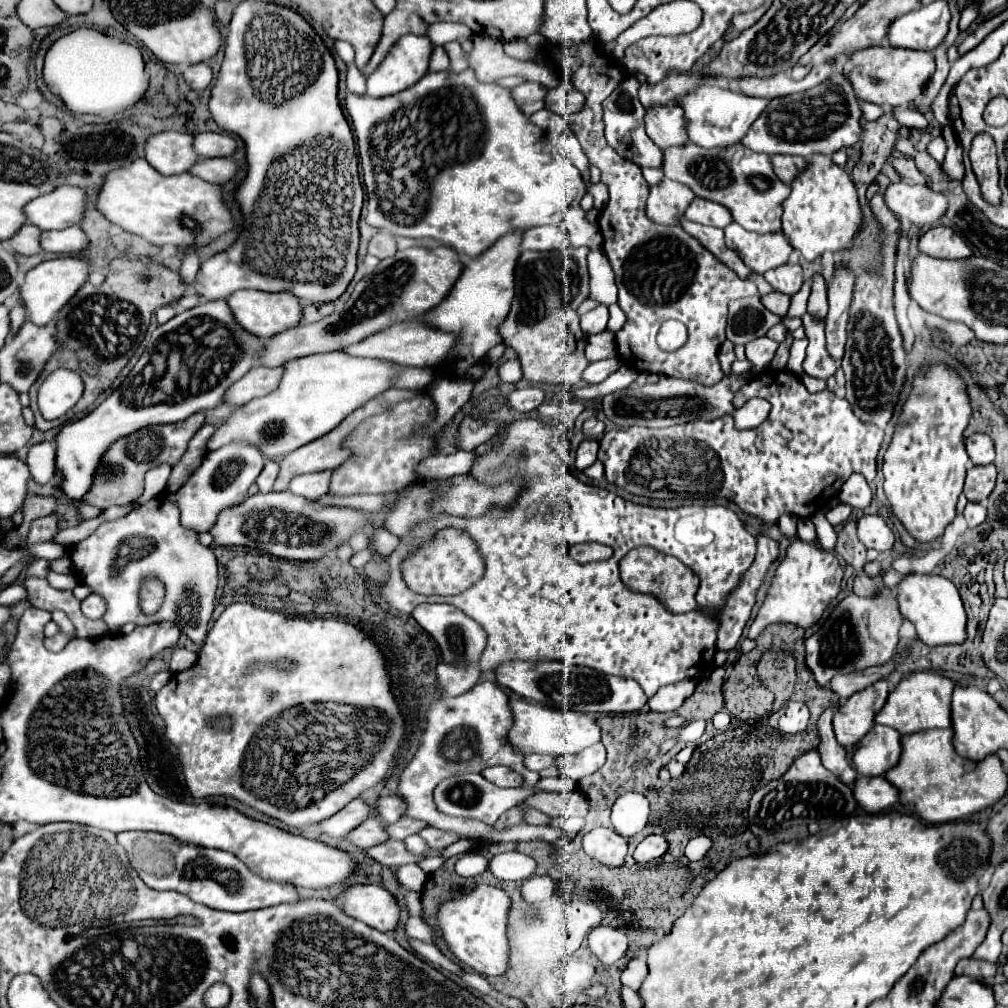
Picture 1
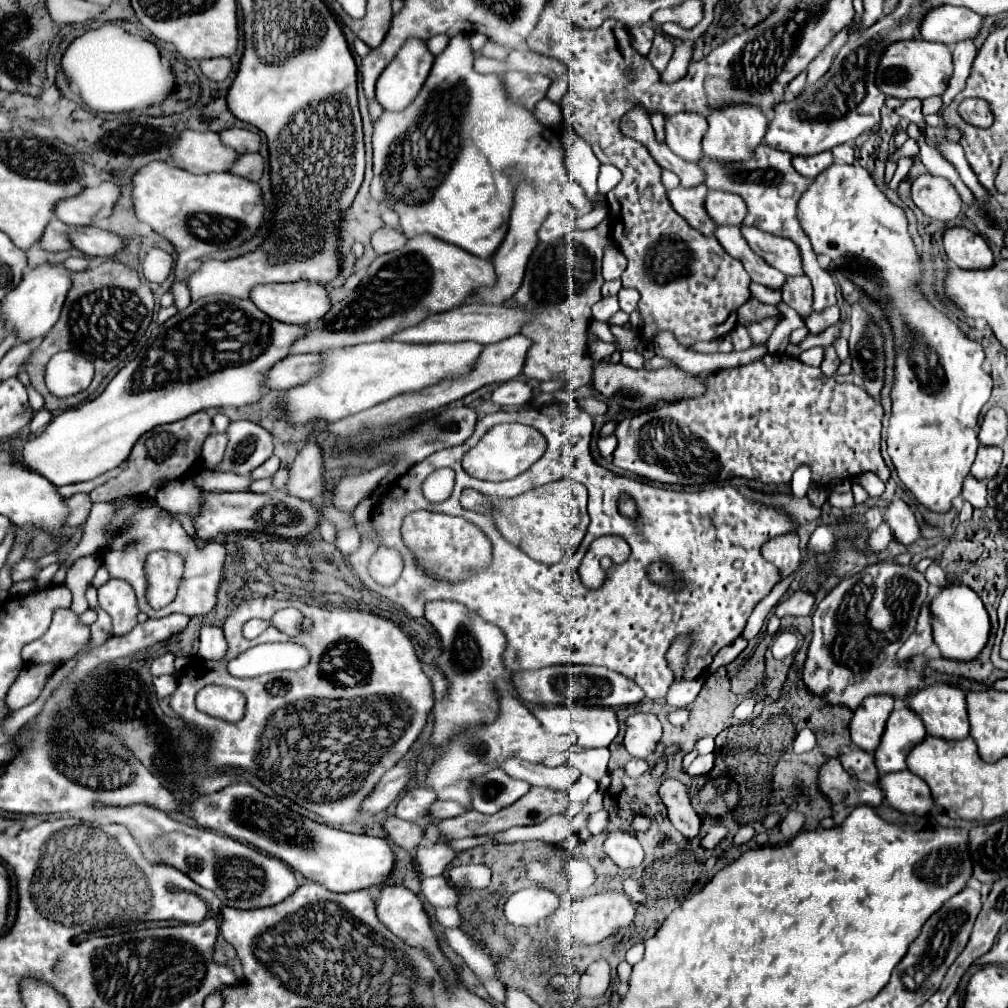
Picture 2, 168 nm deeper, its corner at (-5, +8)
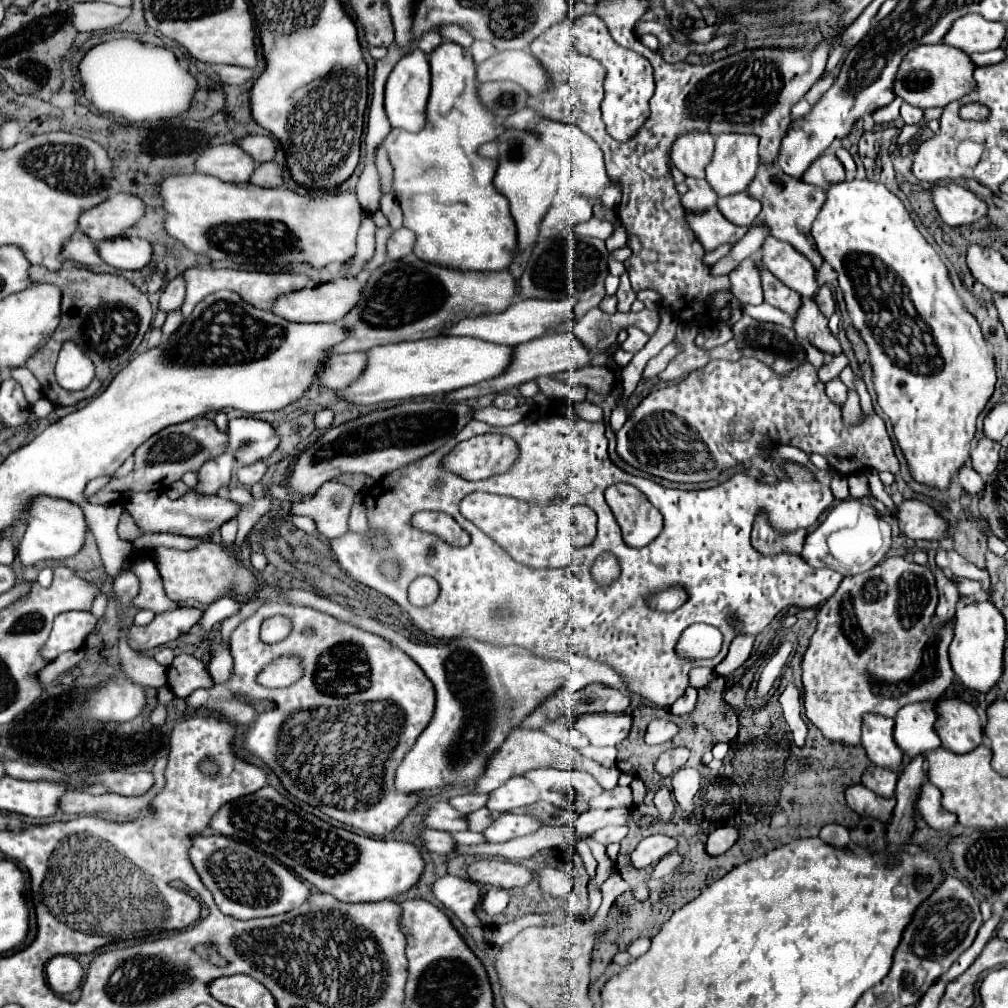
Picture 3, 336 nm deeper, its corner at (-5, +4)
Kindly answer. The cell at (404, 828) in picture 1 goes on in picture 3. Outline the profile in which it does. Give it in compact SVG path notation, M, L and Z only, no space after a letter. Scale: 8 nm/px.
M468 793L468 795L460 795L460 797L454 797L450 799L450 803L462 813L462 815L468 815L480 807L484 807L488 801L488 795L476 795L476 793Z

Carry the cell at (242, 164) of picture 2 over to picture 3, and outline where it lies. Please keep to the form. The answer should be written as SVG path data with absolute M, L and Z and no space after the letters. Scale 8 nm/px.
M274 161L270 163L262 163L256 167L256 173L252 175L252 185L258 187L282 187L284 185L284 177L282 177L282 167Z

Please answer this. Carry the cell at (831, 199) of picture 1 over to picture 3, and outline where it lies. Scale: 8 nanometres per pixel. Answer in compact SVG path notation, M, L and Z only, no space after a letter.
M854 179L832 185L826 197L828 201L812 225L812 237L824 261L838 273L838 287L844 293L852 327L858 329L868 347L878 405L892 421L896 441L906 455L912 477L918 483L946 489L954 471L968 461L976 419L994 393L996 371L988 343L976 317L968 313L958 297L948 267L916 229L902 201L886 185Z

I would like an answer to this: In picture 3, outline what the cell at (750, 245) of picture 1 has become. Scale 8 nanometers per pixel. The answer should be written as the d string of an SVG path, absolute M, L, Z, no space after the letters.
M768 237L768 241L764 243L762 265L802 297L812 297L820 287L816 281L814 265L792 245L774 237Z

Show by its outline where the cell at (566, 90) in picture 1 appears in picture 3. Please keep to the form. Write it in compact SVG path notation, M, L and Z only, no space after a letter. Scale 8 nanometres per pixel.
M502 51L488 57L476 69L476 79L484 81L514 81L530 95L542 93L548 85L544 67L528 51Z

